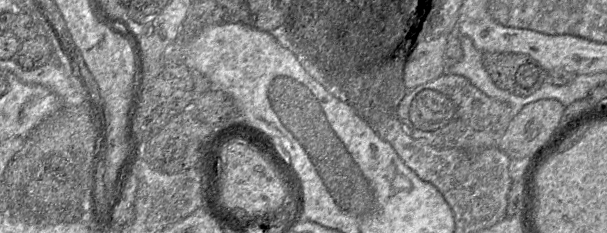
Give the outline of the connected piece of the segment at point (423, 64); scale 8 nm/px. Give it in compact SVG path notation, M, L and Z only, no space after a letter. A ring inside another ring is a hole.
M448 35L423 39L409 54L404 67L404 84L407 90L413 90L445 74L443 55L447 42Z

